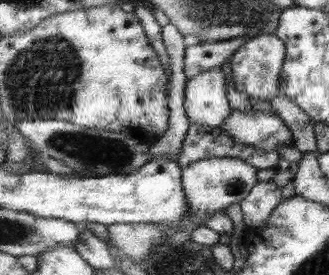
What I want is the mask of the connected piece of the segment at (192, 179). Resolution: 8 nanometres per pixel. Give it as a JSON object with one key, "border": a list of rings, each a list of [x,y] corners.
{"border":[[[211,158],[198,160],[182,167],[182,187],[188,204],[190,220],[212,216],[230,204],[238,203],[258,183],[258,170],[238,158]]]}

